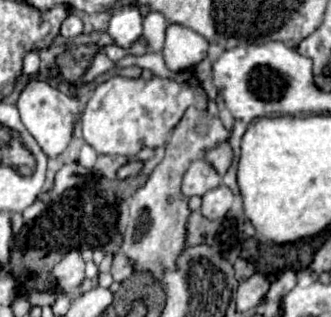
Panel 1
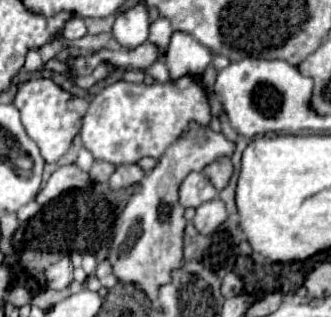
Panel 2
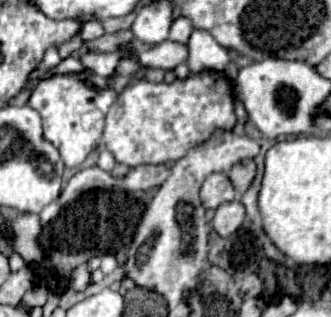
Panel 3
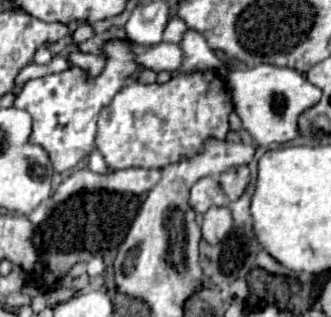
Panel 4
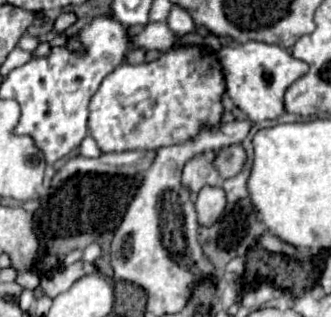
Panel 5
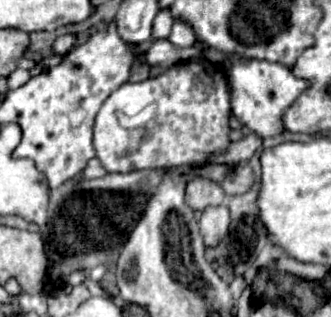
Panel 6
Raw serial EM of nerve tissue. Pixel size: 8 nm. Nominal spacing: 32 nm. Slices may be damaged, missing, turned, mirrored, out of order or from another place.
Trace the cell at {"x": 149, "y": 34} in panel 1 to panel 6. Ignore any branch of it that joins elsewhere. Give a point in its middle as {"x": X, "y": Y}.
{"x": 161, "y": 30}

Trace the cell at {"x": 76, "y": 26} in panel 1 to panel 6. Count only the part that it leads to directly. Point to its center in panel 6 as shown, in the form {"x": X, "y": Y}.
{"x": 62, "y": 46}

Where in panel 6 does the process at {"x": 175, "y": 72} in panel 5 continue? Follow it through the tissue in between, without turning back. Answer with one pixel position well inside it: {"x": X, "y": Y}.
{"x": 175, "y": 120}

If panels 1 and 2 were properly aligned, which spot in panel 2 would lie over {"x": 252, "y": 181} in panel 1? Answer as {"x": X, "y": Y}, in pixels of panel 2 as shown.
{"x": 247, "y": 196}

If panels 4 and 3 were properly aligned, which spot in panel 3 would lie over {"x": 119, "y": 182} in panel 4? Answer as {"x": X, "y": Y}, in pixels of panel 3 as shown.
{"x": 129, "y": 179}

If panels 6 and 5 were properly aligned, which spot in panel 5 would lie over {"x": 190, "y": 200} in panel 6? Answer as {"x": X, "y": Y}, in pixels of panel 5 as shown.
{"x": 185, "y": 182}

